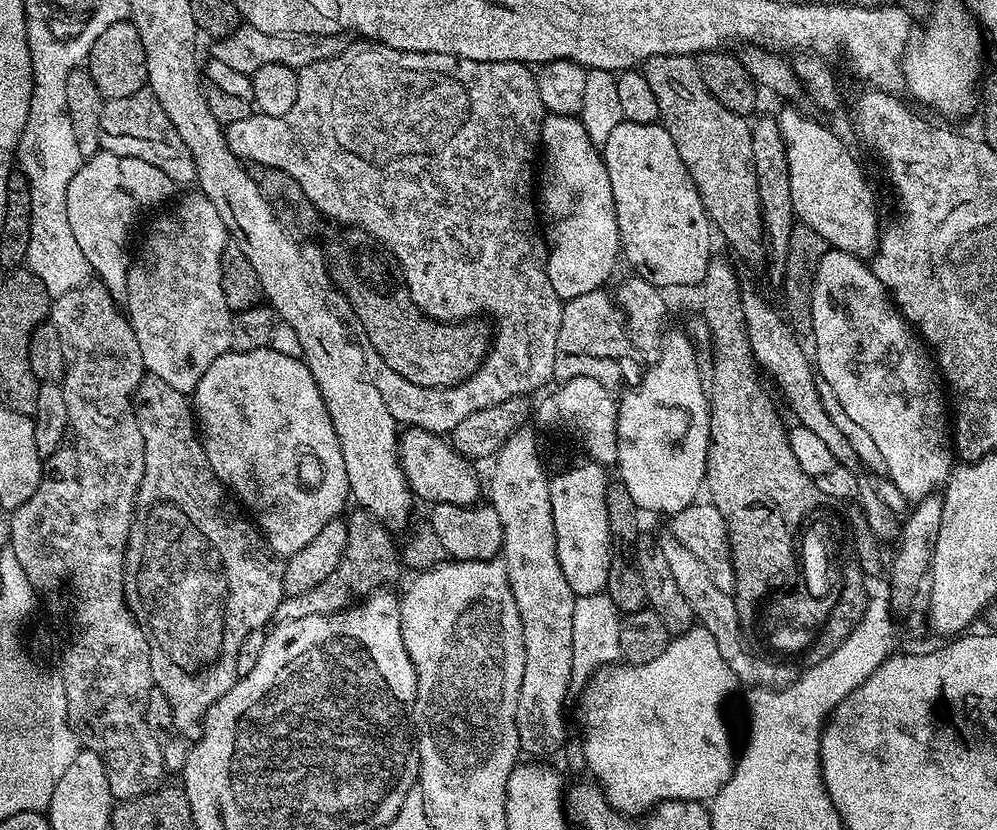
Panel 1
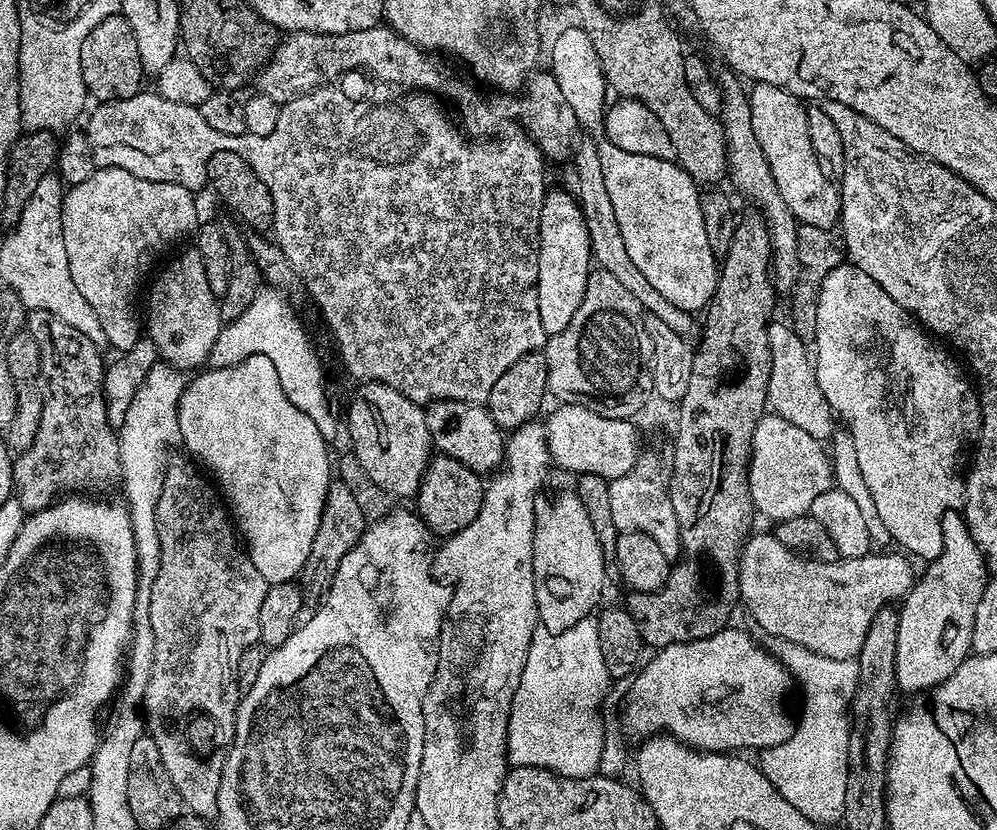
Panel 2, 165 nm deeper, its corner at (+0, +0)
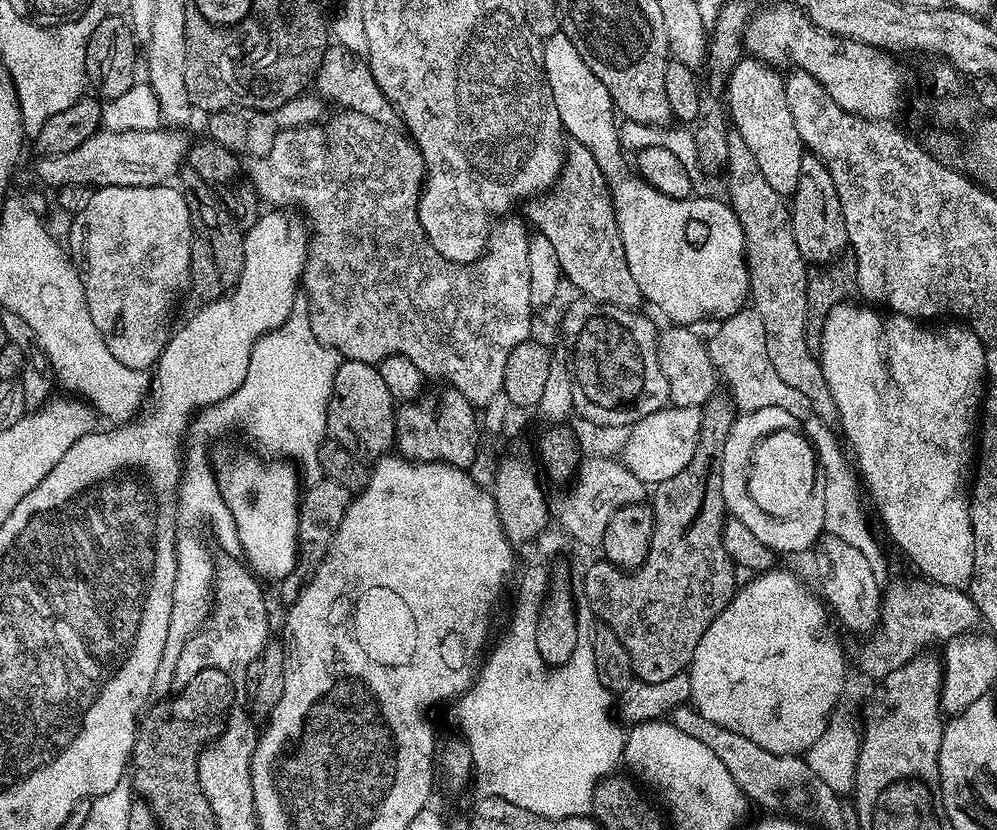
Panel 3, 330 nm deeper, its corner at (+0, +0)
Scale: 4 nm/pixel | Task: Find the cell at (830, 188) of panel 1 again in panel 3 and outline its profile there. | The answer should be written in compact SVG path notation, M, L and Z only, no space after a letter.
M740 60L726 81L726 112L742 142L754 150L762 178L774 186L778 195L788 198L798 186L798 170L802 170L806 149L800 140L798 126L794 126L794 114L790 114L790 106L786 103L785 77L776 72L779 71L763 60Z

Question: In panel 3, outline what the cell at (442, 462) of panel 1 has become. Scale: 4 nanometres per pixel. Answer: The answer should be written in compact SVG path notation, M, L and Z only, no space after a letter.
M344 360L338 363L338 374L334 374L334 390L328 400L327 435L350 450L353 456L375 462L393 451L397 407L390 390L386 390L386 382L377 365Z

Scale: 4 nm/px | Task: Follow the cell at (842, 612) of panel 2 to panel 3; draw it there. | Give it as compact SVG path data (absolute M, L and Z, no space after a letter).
M924 578L900 580L883 589L880 622L874 638L860 652L860 668L868 676L883 678L915 660L931 644L939 645L973 631L981 619L971 595L965 589L934 584Z

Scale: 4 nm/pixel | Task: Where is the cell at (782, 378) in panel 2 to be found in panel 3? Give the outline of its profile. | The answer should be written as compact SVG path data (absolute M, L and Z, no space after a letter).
M745 306L729 320L719 321L717 328L720 329L706 340L710 362L716 368L717 377L722 381L723 387L725 384L732 394L731 403L741 413L766 410L766 406L778 406L778 410L786 410L786 414L801 422L812 415L808 399L800 391L794 390L794 386L786 386L786 382L778 378L778 370L770 366L762 318L755 308Z

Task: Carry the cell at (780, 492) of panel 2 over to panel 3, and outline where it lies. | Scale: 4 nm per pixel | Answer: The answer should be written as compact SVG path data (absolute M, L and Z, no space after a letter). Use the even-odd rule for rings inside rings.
M766 406L766 410L754 410L753 412L737 415L732 421L732 429L726 438L726 446L722 454L722 466L720 467L722 498L724 499L725 509L727 509L732 518L742 522L759 541L772 548L776 554L782 554L782 552L804 552L808 547L809 551L821 539L822 533L825 531L823 520L825 491L823 489L824 481L821 470L812 472L812 484L810 484L810 490L808 490L808 492L812 492L812 498L810 498L810 502L812 502L812 524L800 524L798 528L782 526L782 524L776 524L776 522L768 522L756 510L756 506L748 500L748 496L744 494L744 480L740 480L738 476L730 474L730 446L750 446L750 442L756 436L760 436L764 432L770 432L772 428L790 428L790 426L802 426L802 424L801 421L794 419L790 414L786 414L786 410L778 410L778 406ZM754 520L758 520L758 522L754 522Z

